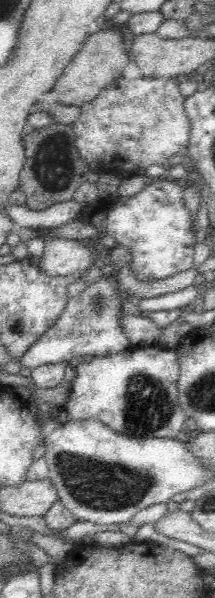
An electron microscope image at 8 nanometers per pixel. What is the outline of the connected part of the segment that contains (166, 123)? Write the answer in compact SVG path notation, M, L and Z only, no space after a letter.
M145 77L113 80L93 101L81 107L71 126L84 164L88 167L97 162L97 172L120 174L120 178L145 176L149 166L163 166L175 154L183 153L190 129L177 80Z

